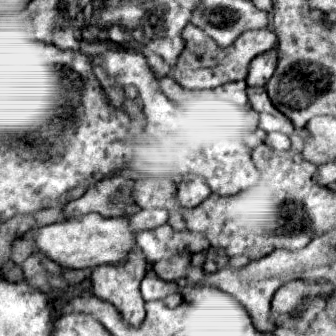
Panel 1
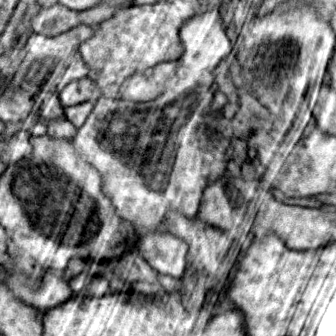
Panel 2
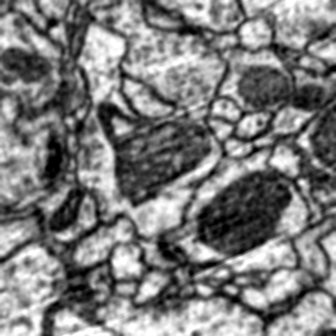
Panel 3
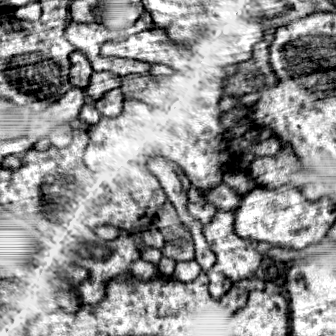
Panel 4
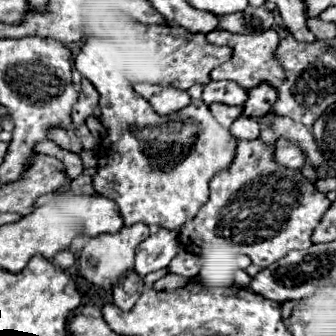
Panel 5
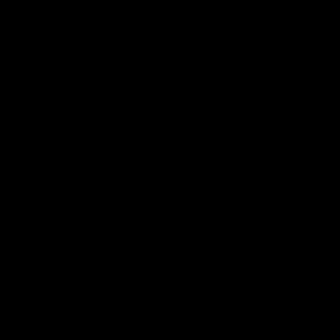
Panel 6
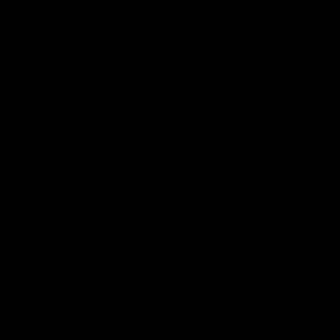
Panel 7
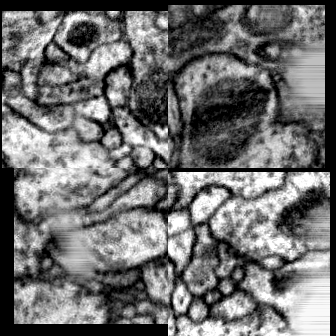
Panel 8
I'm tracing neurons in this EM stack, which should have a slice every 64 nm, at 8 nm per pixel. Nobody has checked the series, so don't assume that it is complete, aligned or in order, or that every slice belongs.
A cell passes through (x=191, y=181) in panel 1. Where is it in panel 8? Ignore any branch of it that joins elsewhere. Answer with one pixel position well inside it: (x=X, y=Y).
(x=205, y=202)

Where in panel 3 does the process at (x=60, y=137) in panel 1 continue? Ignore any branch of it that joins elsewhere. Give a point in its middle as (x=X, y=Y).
(x=8, y=55)

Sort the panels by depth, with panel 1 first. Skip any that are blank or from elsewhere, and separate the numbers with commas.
1, 8, 4, 5, 2, 3

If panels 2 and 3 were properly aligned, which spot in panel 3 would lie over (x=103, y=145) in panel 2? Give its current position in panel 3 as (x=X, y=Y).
(x=195, y=158)

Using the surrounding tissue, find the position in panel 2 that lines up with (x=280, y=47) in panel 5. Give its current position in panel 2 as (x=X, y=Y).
(x=26, y=52)

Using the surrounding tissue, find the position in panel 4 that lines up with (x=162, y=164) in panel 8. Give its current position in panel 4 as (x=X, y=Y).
(x=40, y=141)

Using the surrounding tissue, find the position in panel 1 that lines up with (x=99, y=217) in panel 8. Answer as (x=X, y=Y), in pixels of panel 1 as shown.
(x=54, y=219)

